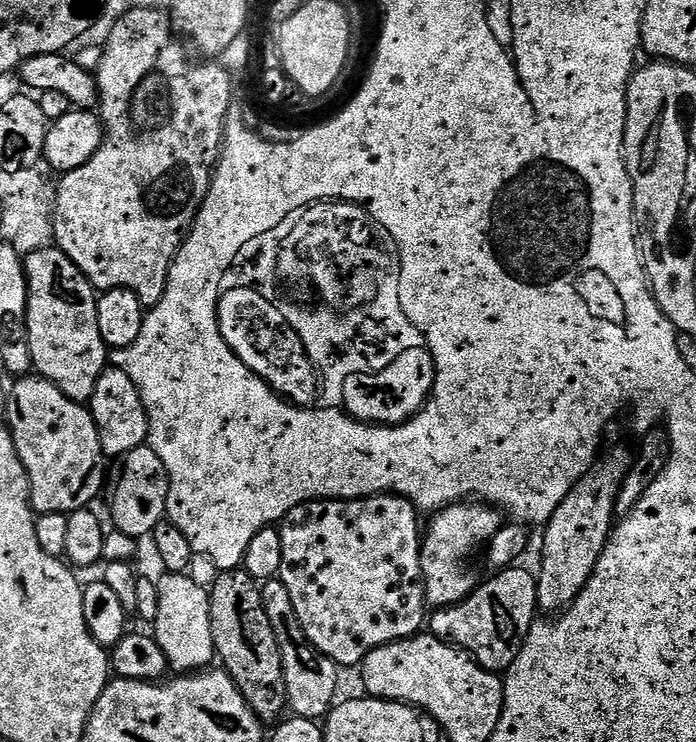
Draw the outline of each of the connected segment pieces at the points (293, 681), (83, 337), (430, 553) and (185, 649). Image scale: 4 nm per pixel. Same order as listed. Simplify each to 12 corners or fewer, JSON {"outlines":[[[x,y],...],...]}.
{"outlines":[[[279,578],[260,584],[282,658],[287,707],[319,721],[337,699],[317,652]],[[62,249],[23,257],[35,375],[87,401],[110,360],[97,289]],[[483,502],[450,503],[418,548],[433,605],[475,590],[468,559],[500,529]],[[156,580],[154,635],[177,673],[216,656],[209,589]]]}

